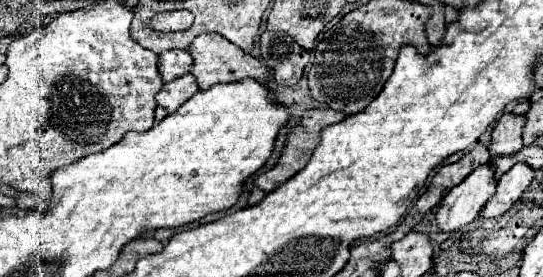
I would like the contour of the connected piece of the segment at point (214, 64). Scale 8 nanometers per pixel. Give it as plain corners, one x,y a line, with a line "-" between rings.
205,33
195,37
195,41
191,43
191,47
187,49
193,57
193,77
197,79
197,85
201,91
207,91
209,87
213,87
215,83
233,83
233,81
241,81
241,79
255,79
261,85
269,85
269,77
271,71
253,55
245,53
243,49
239,49
237,45
233,45
231,41
227,41
225,37
217,35
217,33

